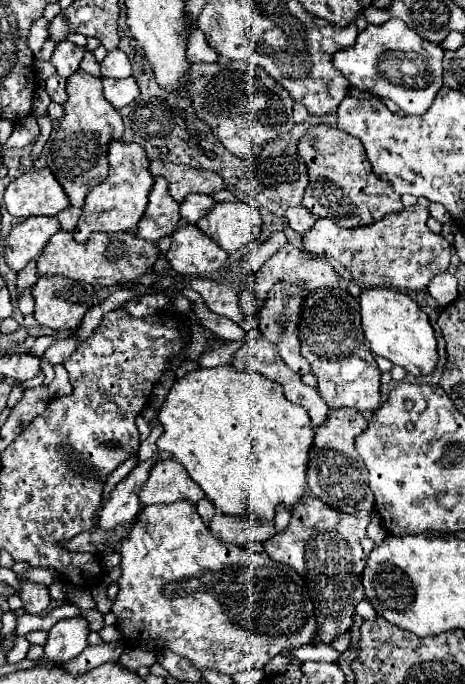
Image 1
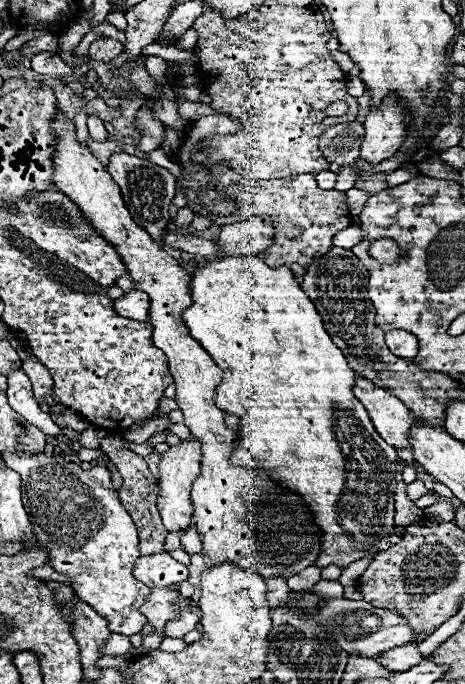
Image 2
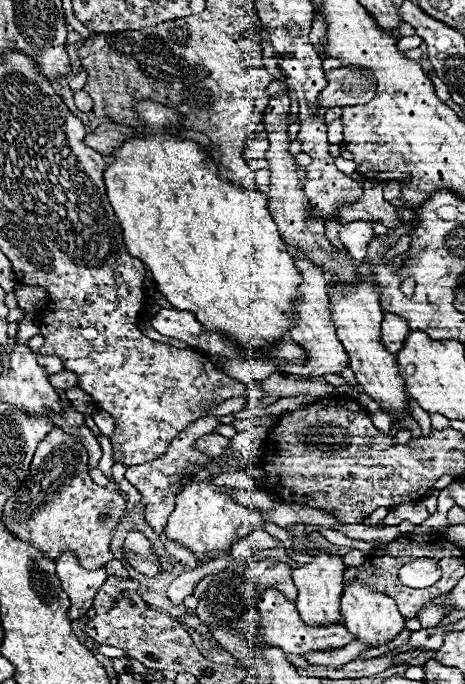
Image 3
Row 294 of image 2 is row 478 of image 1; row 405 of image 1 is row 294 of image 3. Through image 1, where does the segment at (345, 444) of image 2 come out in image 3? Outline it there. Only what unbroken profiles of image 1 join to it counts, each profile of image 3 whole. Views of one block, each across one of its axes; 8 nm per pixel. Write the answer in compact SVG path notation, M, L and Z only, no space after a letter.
M138 100L134 102L136 114L140 116L140 120L144 122L144 126L140 126L140 134L136 138L128 138L122 142L120 148L116 148L110 154L110 162L104 170L104 182L106 182L106 192L110 198L110 204L114 208L114 212L118 214L120 226L122 226L122 234L124 234L124 246L128 250L128 254L140 258L146 268L152 272L152 278L156 282L156 288L166 296L166 300L182 312L194 312L198 322L206 328L206 330L216 330L216 332L224 332L228 334L232 340L236 340L240 346L248 348L248 350L262 350L268 348L272 342L276 342L278 338L284 338L286 332L294 326L292 320L292 298L296 298L298 286L302 284L302 276L296 270L292 256L288 254L288 248L282 240L282 236L276 230L276 224L270 216L268 210L268 200L266 194L260 188L242 188L238 184L232 184L228 180L222 180L218 174L218 166L212 160L212 156L206 152L206 148L202 148L198 142L192 140L182 140L180 132L184 130L182 124L182 114L178 110L172 110L170 106L158 106L158 102L148 102L148 100Z

